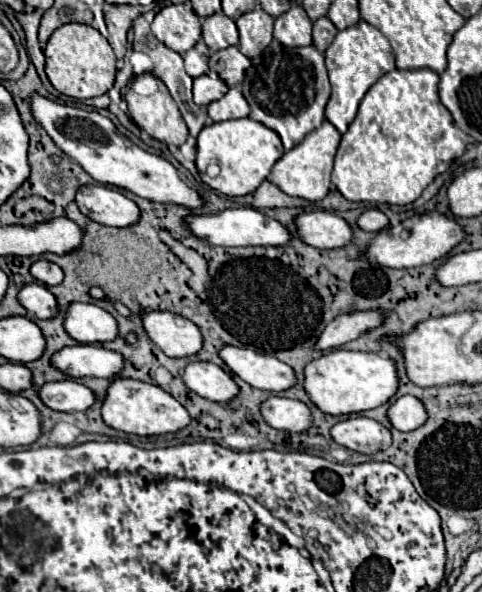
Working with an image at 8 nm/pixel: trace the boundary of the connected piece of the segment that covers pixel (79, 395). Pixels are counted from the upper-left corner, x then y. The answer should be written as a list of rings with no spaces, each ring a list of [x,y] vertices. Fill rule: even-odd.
[[[76,380],[44,384],[40,388],[40,398],[46,406],[58,412],[84,412],[96,400],[94,392]]]

